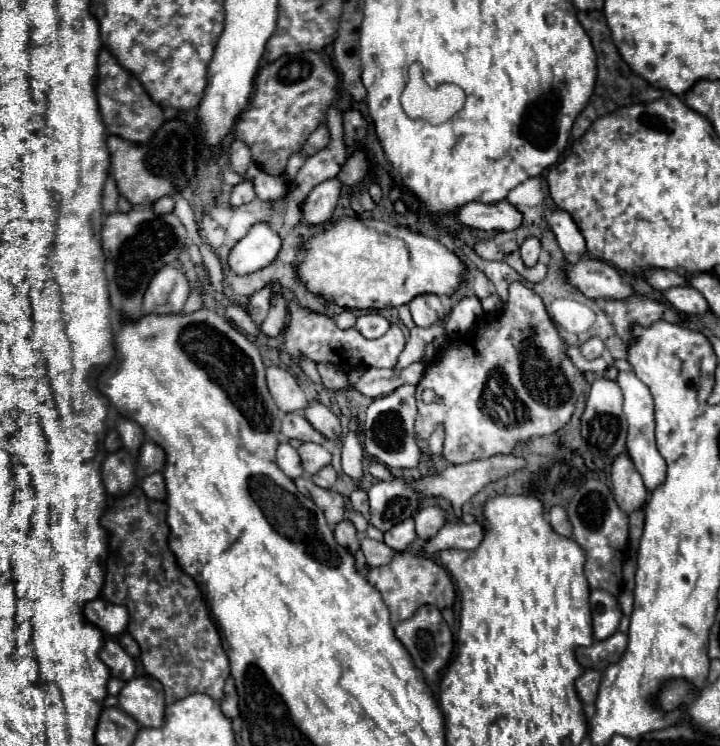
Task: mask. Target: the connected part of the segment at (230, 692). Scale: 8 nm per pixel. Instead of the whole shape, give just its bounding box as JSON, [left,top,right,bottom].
[221,677,239,719]

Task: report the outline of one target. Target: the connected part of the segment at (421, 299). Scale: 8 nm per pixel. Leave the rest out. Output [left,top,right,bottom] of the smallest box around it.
[407,293,445,327]

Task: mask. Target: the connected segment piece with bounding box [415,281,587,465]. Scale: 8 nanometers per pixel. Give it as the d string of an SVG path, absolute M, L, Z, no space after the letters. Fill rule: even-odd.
M513 281L509 285L509 299L503 305L501 313L489 317L485 315L481 321L475 323L475 327L451 341L447 349L441 351L439 357L435 357L427 365L421 381L417 383L419 415L415 421L415 433L423 439L429 439L429 435L437 427L443 427L443 457L451 465L485 459L497 453L511 453L515 445L525 443L531 437L551 435L565 427L575 411L577 399L585 393L585 387L585 375L569 359L567 345L561 339L557 327L551 323L541 297L533 289L525 287L521 281ZM425 389L431 389L437 399L425 403L421 399Z

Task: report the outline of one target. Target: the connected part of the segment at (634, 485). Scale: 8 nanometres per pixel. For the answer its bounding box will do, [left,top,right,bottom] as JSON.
[611,451,645,513]

